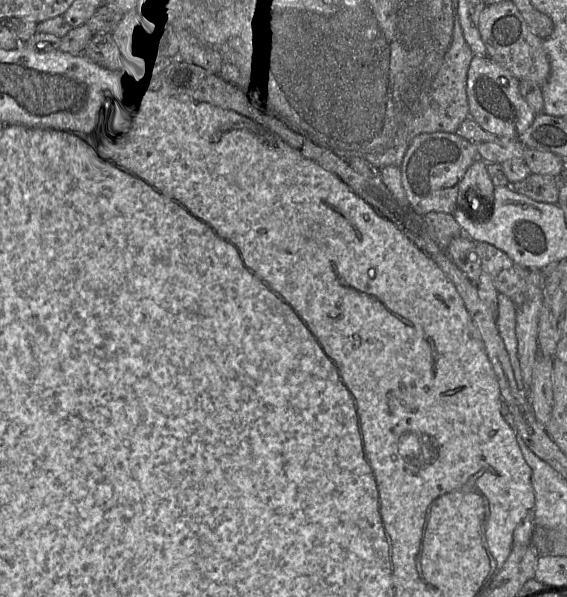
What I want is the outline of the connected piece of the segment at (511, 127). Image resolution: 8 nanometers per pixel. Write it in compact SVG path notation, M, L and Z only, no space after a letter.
M474 56L467 73L469 117L490 134L518 139L536 114L520 93L519 80L488 57Z

